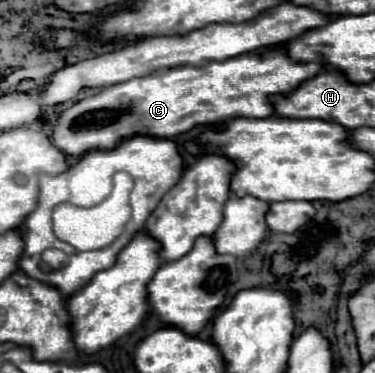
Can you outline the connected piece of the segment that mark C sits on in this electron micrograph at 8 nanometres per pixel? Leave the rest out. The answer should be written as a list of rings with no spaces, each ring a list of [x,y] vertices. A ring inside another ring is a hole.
[[[281,46],[265,48],[259,52],[247,52],[241,56],[227,58],[223,62],[207,62],[203,66],[179,66],[171,70],[163,70],[157,74],[131,78],[121,84],[113,84],[109,88],[103,88],[99,94],[89,96],[81,102],[75,102],[71,108],[61,112],[57,126],[53,128],[53,144],[63,150],[69,156],[83,156],[89,150],[109,150],[115,148],[117,142],[135,136],[135,134],[149,134],[157,138],[173,138],[177,134],[189,132],[193,126],[215,126],[223,124],[235,118],[269,118],[275,114],[271,96],[281,94],[287,96],[291,90],[295,90],[305,80],[313,78],[325,68],[323,62],[295,62],[287,58],[287,50]]]

